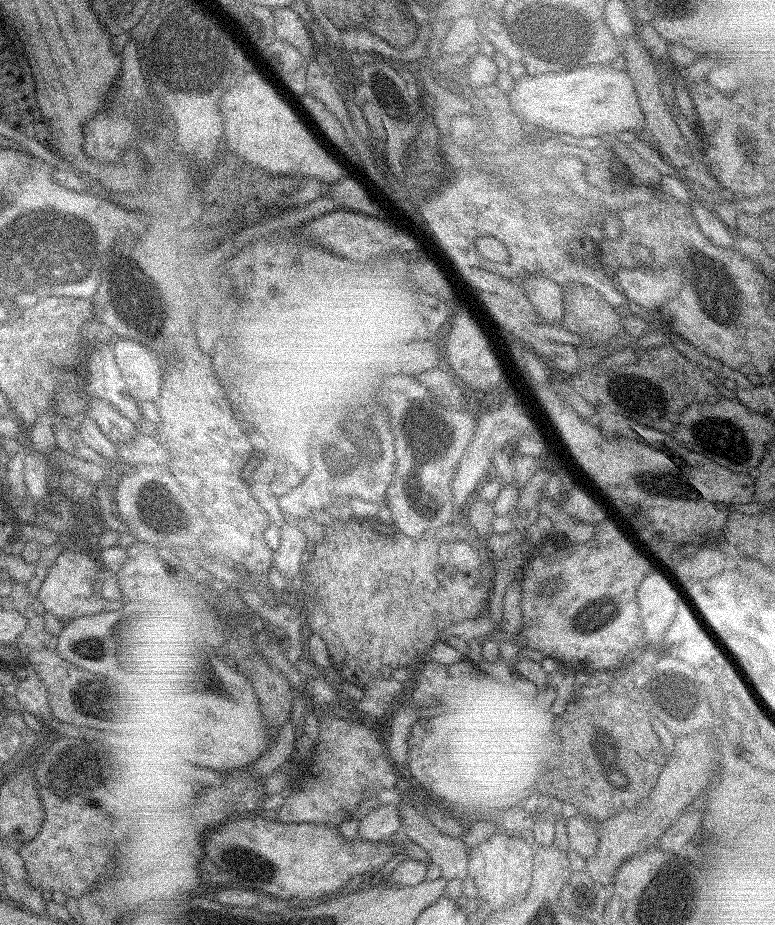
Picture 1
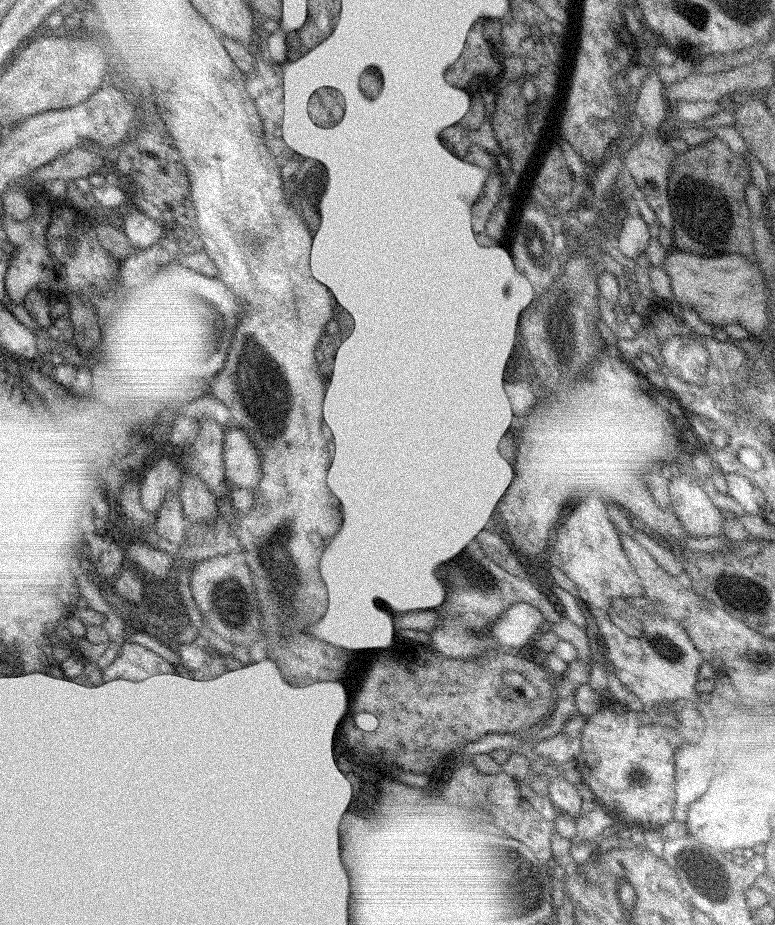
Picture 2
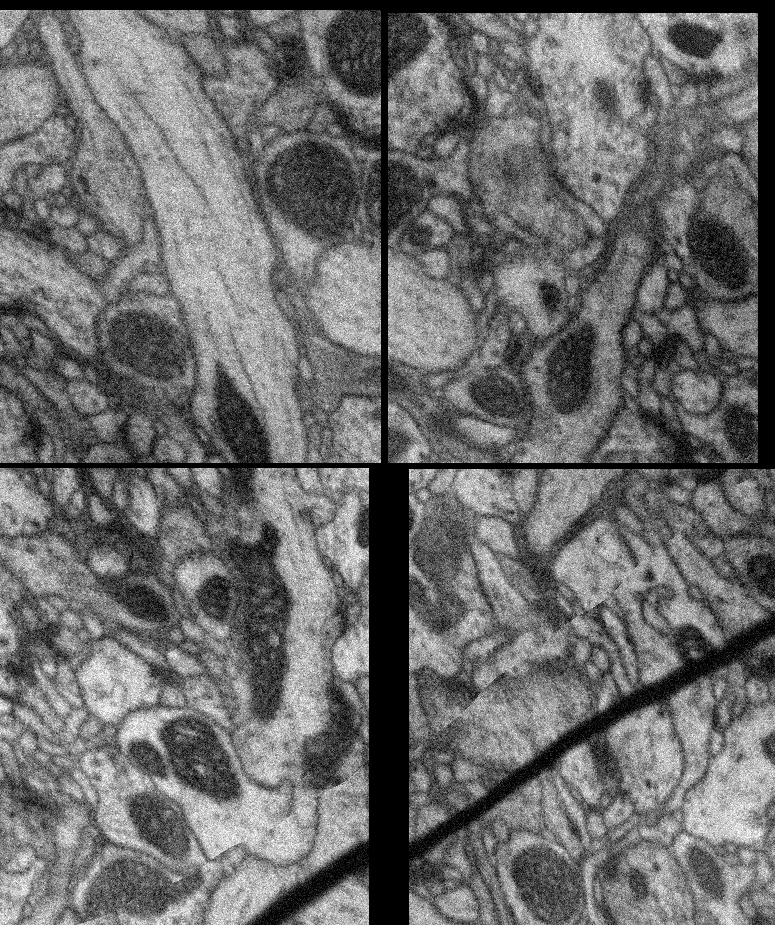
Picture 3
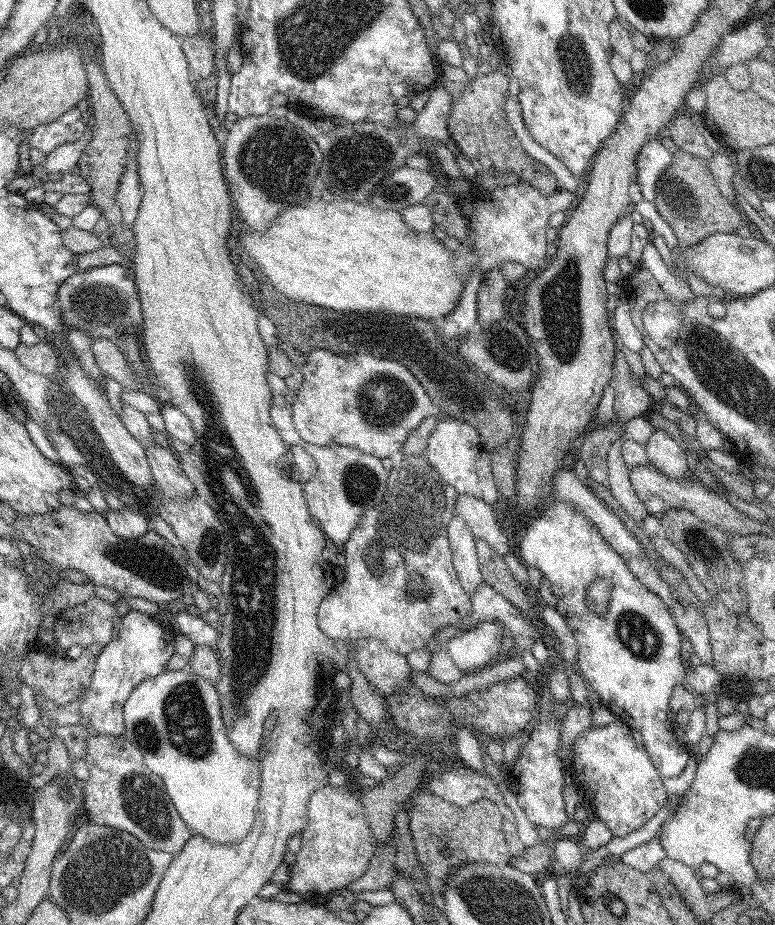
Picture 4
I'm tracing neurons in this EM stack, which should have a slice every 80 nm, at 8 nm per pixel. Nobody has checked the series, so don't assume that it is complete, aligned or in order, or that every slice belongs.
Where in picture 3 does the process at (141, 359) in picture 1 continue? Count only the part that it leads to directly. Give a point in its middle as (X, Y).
(208, 475)

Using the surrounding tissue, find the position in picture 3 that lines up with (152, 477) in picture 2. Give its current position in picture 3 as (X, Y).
(124, 474)

